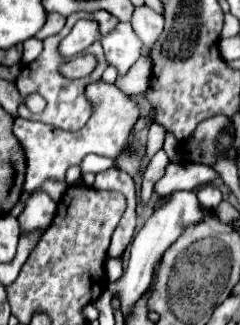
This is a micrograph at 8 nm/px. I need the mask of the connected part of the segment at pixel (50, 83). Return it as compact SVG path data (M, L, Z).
M64 26L62 32L58 32L56 36L44 40L44 50L42 50L42 54L40 54L34 62L30 62L30 64L24 66L24 70L20 72L20 76L18 76L18 80L16 80L16 86L18 86L20 94L22 94L22 98L26 98L28 94L40 94L40 96L46 100L44 112L34 114L34 112L28 110L26 104L20 104L18 116L24 116L24 118L28 118L28 120L46 122L46 124L50 124L50 126L56 126L56 128L62 128L62 130L68 130L68 132L76 132L76 130L80 130L80 128L88 122L88 116L92 114L92 112L90 112L90 104L88 104L88 100L86 100L86 96L84 96L84 88L86 88L88 84L92 84L92 82L96 82L96 80L102 78L104 70L108 68L108 62L106 62L106 56L104 56L104 52L102 52L100 42L94 42L94 44L88 48L88 52L98 56L98 66L96 66L96 70L94 70L90 76L80 78L80 80L68 80L68 78L60 76L60 74L58 74L58 64L62 64L64 56L60 56L58 44L60 44L60 40L62 40L70 30L72 30L72 28Z

